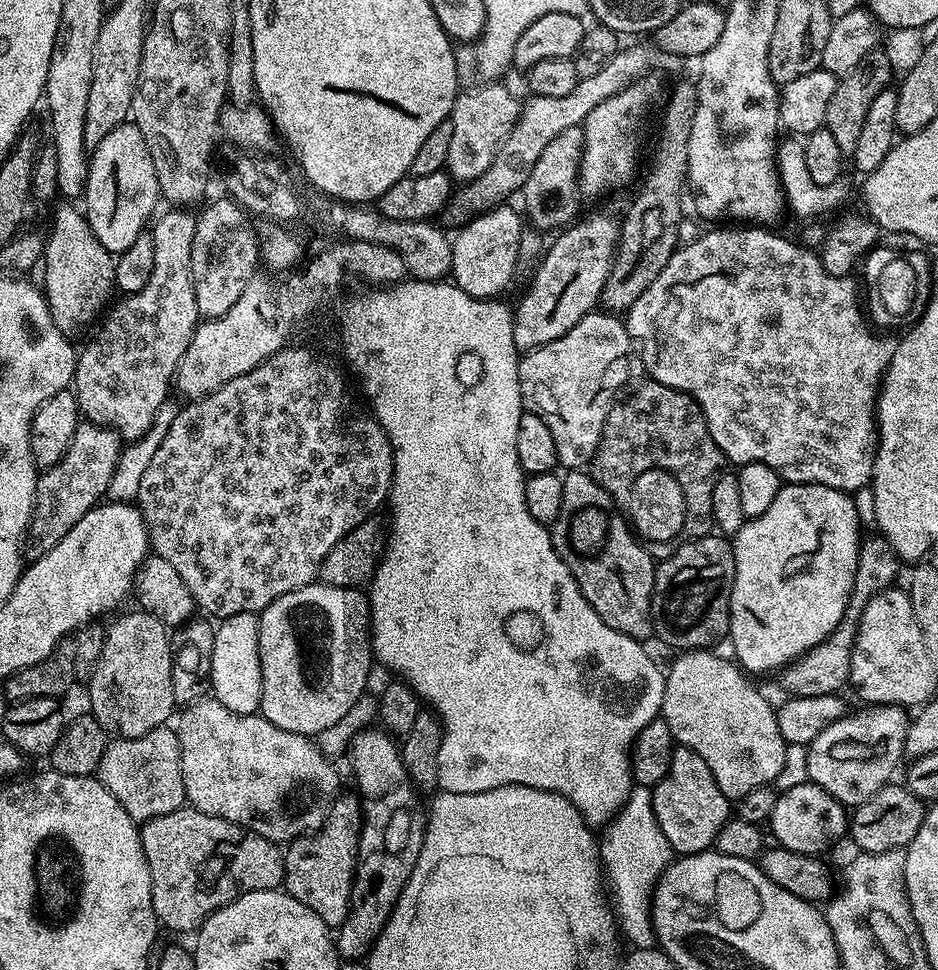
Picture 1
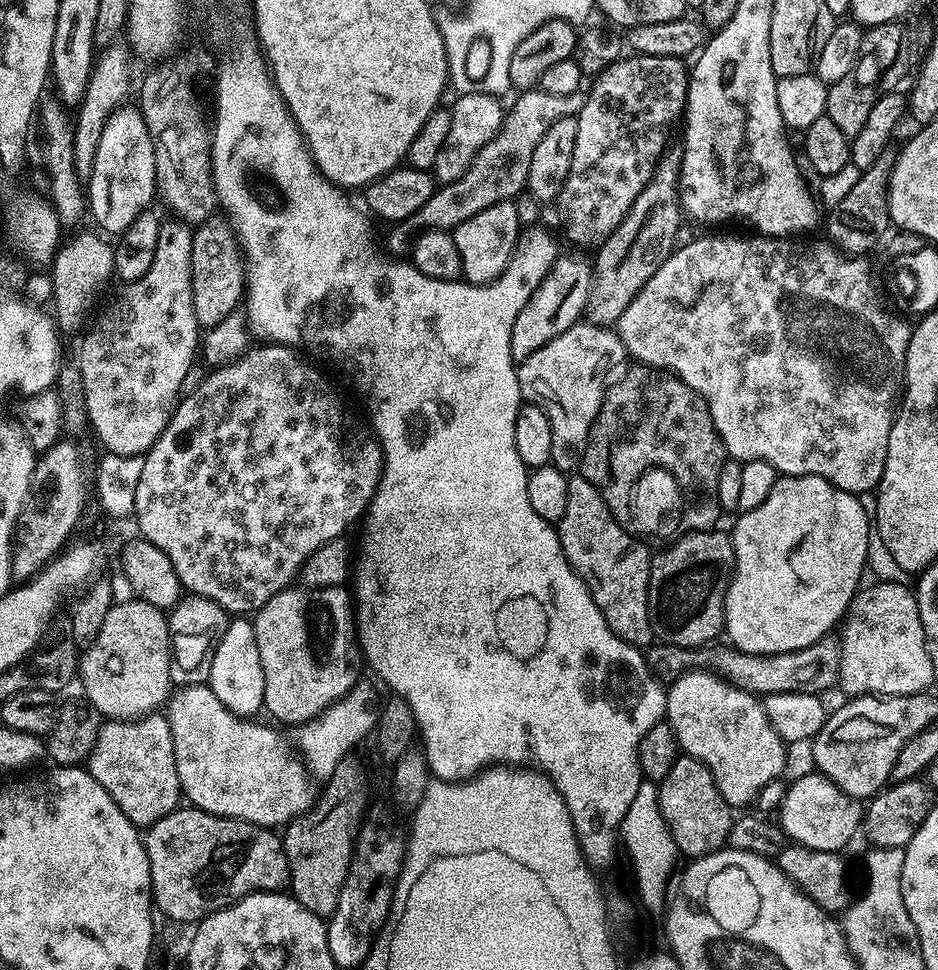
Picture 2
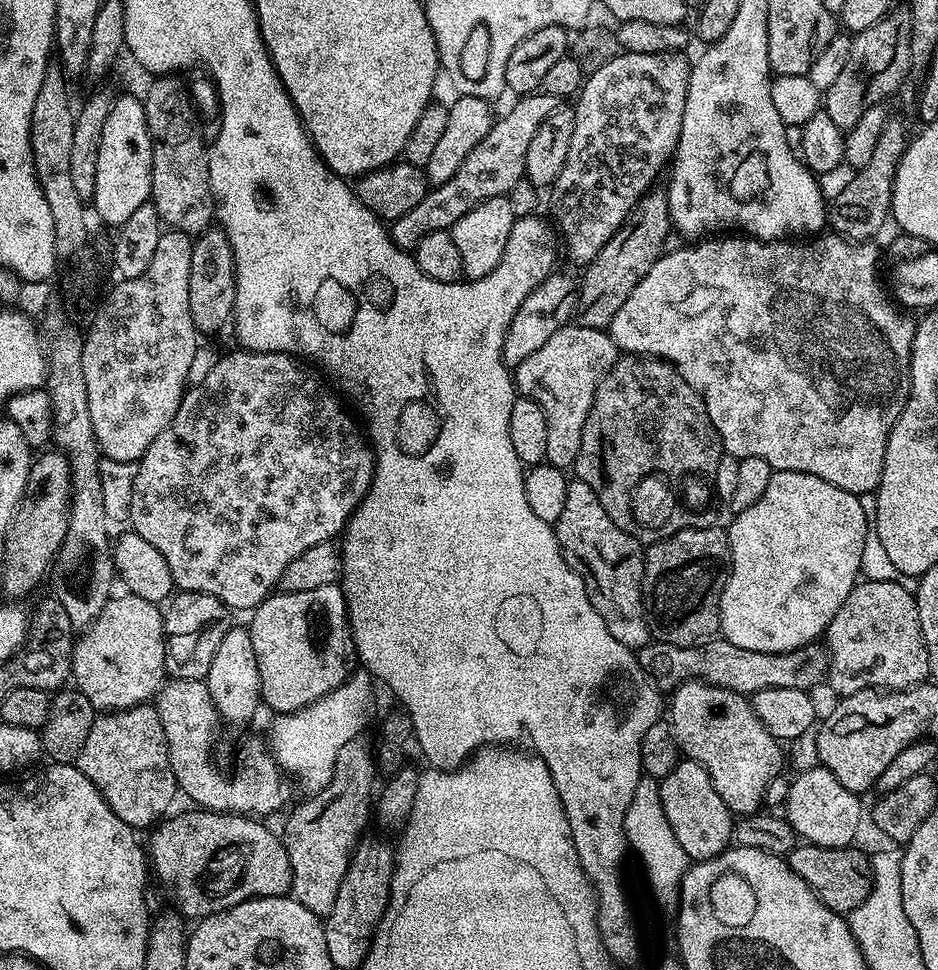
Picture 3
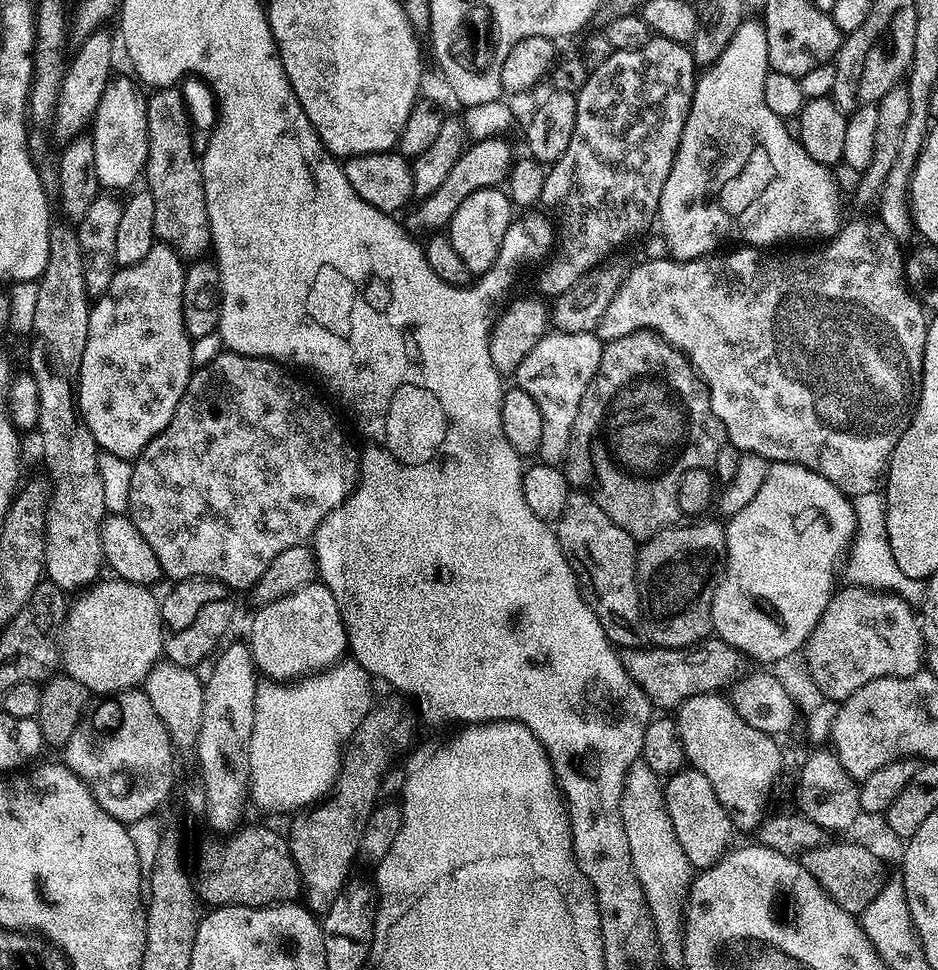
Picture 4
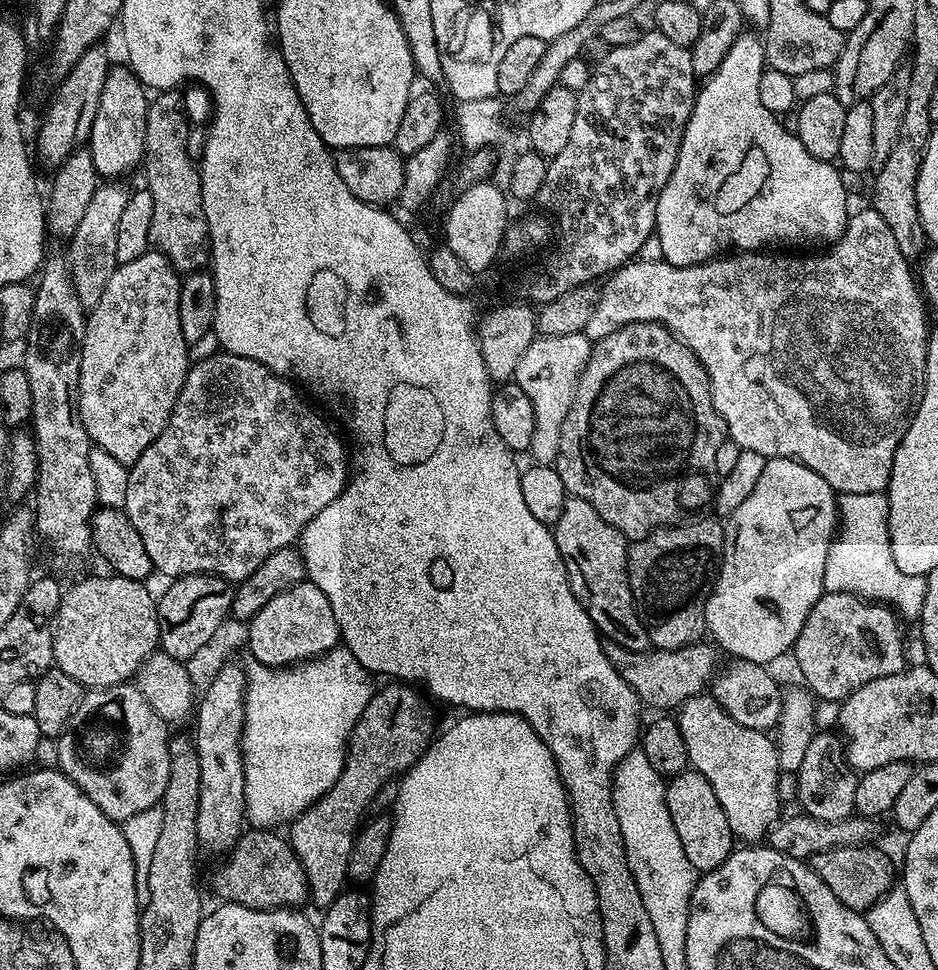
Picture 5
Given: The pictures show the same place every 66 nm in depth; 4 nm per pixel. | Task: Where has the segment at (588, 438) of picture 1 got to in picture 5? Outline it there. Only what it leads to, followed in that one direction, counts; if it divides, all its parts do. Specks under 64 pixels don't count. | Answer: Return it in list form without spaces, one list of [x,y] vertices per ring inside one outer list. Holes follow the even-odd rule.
[[[583,332],[562,334],[561,336],[537,335],[530,346],[526,346],[526,354],[522,354],[516,367],[514,382],[526,390],[526,398],[530,398],[534,406],[534,438],[530,449],[531,459],[537,464],[555,465],[556,455],[560,452],[562,426],[566,422],[566,414],[570,414],[570,406],[574,402],[576,384],[590,358],[594,344]]]

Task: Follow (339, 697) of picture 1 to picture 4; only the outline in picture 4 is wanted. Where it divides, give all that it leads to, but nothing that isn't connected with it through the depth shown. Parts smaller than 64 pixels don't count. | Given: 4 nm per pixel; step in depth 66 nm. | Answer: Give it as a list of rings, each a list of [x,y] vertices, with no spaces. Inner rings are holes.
[[[323,582],[302,586],[302,590],[294,590],[294,594],[286,594],[286,598],[259,605],[255,610],[256,617],[248,628],[246,643],[252,651],[257,673],[269,681],[296,682],[301,678],[314,677],[333,667],[345,655],[348,635],[344,629],[342,614],[338,610],[338,602],[334,602],[334,594],[330,594],[330,590]]]

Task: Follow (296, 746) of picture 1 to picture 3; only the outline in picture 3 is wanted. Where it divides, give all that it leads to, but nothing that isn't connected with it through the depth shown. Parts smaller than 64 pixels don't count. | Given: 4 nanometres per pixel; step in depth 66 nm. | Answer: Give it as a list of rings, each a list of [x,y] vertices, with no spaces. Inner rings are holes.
[[[169,679],[154,697],[154,707],[166,734],[166,746],[170,758],[170,770],[176,779],[176,787],[193,800],[193,805],[210,812],[225,814],[247,814],[253,818],[268,818],[275,812],[283,813],[289,807],[288,799],[292,792],[288,789],[290,780],[276,763],[276,757],[267,747],[264,748],[258,741],[252,740],[240,752],[240,765],[236,768],[236,777],[227,780],[220,773],[218,765],[212,761],[212,743],[216,740],[216,724],[221,723],[220,715],[216,712],[214,702],[210,698],[210,690],[204,680],[174,680]]]

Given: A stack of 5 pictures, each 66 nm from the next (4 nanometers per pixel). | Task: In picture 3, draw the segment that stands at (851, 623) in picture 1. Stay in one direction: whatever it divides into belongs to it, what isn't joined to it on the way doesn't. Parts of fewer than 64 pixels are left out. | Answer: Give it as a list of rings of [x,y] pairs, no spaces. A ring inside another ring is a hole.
[[[723,638],[703,641],[702,646],[674,646],[649,642],[636,652],[636,660],[648,673],[661,693],[668,694],[688,680],[702,680],[714,688],[751,694],[767,688],[797,688],[813,690],[828,678],[829,654],[823,643],[813,642],[792,652],[759,652],[742,650]]]

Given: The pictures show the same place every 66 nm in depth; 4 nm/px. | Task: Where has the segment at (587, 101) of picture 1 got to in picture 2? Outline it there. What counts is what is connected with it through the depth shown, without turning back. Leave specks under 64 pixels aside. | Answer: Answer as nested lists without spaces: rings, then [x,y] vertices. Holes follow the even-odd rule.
[[[524,90],[517,96],[520,97],[513,102],[512,109],[507,109],[501,128],[493,140],[481,149],[462,177],[449,184],[440,184],[430,202],[426,202],[426,206],[419,208],[409,220],[397,227],[400,228],[396,232],[398,239],[407,241],[408,232],[416,234],[429,228],[454,230],[466,222],[466,218],[474,218],[478,210],[486,210],[486,206],[494,206],[503,200],[515,201],[528,187],[530,162],[538,142],[542,142],[542,136],[554,126],[554,122],[580,113],[585,93],[546,94],[539,90]]]

